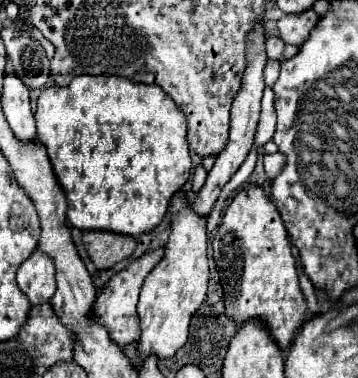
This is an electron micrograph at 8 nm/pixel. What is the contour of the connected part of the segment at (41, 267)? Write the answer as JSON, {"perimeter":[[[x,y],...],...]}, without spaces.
{"perimeter":[[[34,251],[18,269],[16,281],[20,291],[30,299],[32,305],[48,301],[56,291],[54,263],[48,255]]]}

